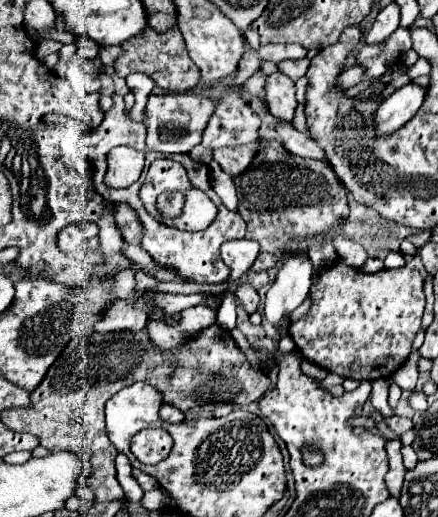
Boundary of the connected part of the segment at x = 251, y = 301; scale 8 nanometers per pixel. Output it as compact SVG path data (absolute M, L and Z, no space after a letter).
M238 284L234 296L236 296L236 300L242 304L242 308L244 308L248 314L258 308L258 300L260 300L260 298L258 298L258 292L256 292L250 284Z

